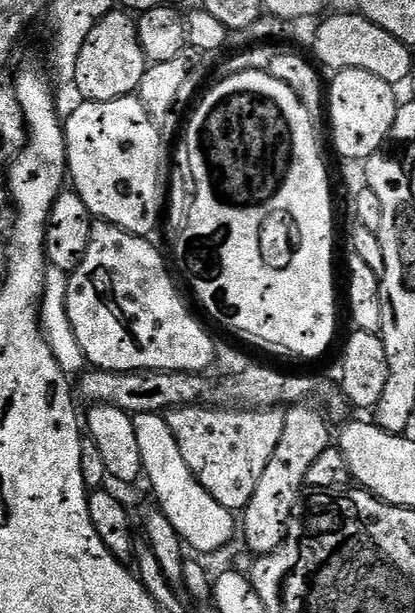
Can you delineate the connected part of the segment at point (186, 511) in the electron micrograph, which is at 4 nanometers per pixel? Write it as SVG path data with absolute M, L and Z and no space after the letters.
M144 413L134 416L136 425L136 441L140 441L140 457L145 482L150 482L154 495L158 498L157 510L172 521L172 529L182 539L187 548L194 551L218 551L233 535L236 535L235 512L224 509L196 481L192 469L180 457L180 445L176 445L176 437L172 437L172 429L168 425L166 415Z

